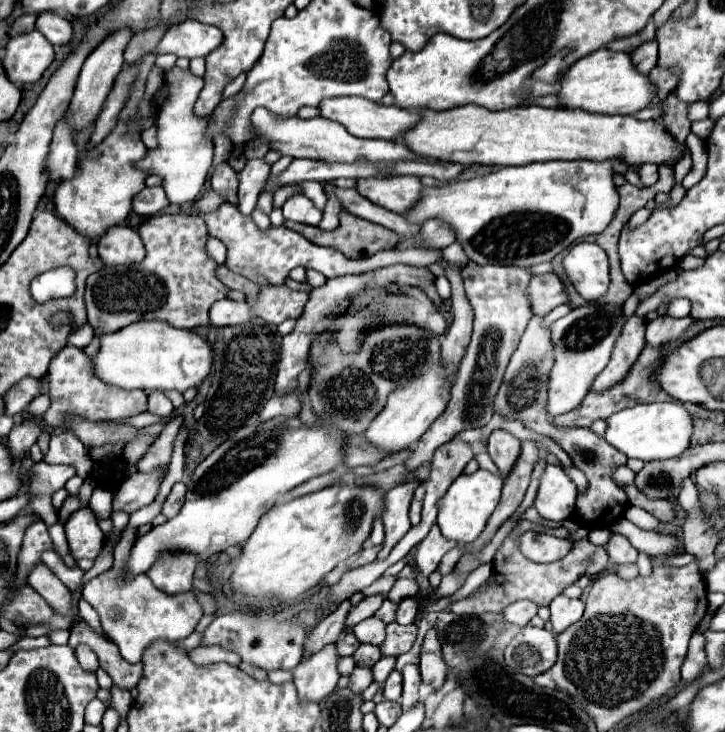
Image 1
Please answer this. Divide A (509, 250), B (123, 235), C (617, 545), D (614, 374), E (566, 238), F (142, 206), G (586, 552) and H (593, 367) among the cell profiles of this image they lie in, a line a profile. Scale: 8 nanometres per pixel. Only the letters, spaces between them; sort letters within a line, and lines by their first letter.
A E
B
C
D
F
G
H

